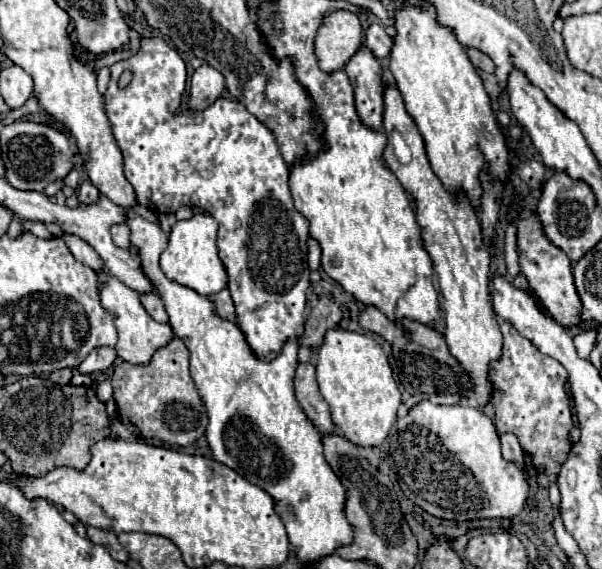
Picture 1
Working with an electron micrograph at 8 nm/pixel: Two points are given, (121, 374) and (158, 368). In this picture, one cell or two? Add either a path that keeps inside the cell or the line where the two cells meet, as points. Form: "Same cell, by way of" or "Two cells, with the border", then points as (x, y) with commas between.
Same cell, by way of (139, 370)

